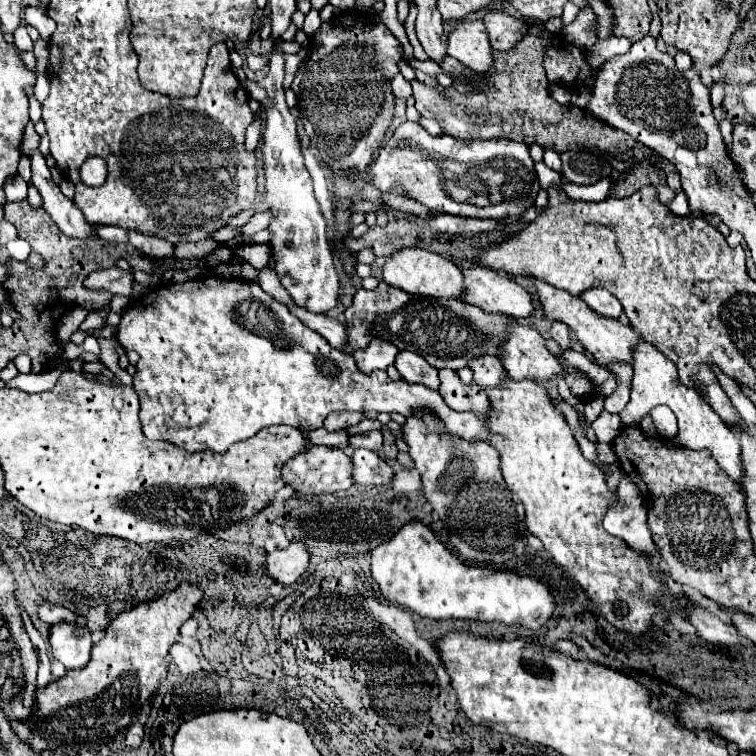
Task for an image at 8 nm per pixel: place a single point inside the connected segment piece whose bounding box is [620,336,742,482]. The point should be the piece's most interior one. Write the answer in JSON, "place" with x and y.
{"place":[655,381]}

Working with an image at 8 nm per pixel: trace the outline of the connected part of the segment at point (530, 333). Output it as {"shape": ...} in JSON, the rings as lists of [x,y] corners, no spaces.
{"shape":[[[512,324],[500,362],[504,362],[504,370],[512,380],[528,378],[534,382],[548,382],[564,372],[560,360],[546,350],[544,338],[534,328],[520,324]]]}

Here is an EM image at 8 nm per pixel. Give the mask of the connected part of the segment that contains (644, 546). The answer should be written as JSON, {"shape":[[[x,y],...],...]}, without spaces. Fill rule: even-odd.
{"shape":[[[624,478],[620,482],[620,488],[616,490],[616,500],[608,506],[608,512],[604,514],[604,528],[606,528],[608,534],[614,534],[620,540],[624,540],[628,544],[628,548],[638,552],[640,556],[646,556],[646,560],[648,560],[648,564],[652,568],[652,576],[664,580],[664,584],[666,584],[666,580],[668,580],[666,570],[664,570],[666,566],[664,566],[664,560],[662,560],[652,536],[650,536],[650,528],[646,524],[646,514],[648,512],[646,512],[644,496],[640,496],[640,490],[636,488],[636,484],[632,484],[630,478]]]}

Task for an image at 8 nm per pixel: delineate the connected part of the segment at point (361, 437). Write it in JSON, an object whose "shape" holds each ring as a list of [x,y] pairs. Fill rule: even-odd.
{"shape":[[[372,430],[372,432],[350,436],[348,444],[352,448],[368,448],[372,452],[378,452],[382,448],[382,432],[380,430]]]}

